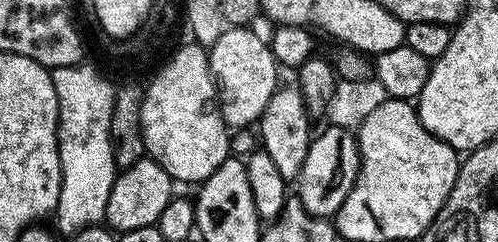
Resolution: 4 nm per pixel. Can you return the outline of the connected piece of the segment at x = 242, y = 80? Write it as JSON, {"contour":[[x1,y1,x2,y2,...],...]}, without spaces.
{"contour":[[226,28,219,36,219,40,215,40,212,46,208,47,207,53,209,73,212,74,217,87,221,118,226,127,249,126,252,122,254,125,267,108,267,100,271,100,271,96,277,91,279,85,279,79,277,79,279,65,270,50,270,43,265,38,261,39,253,28]]}

